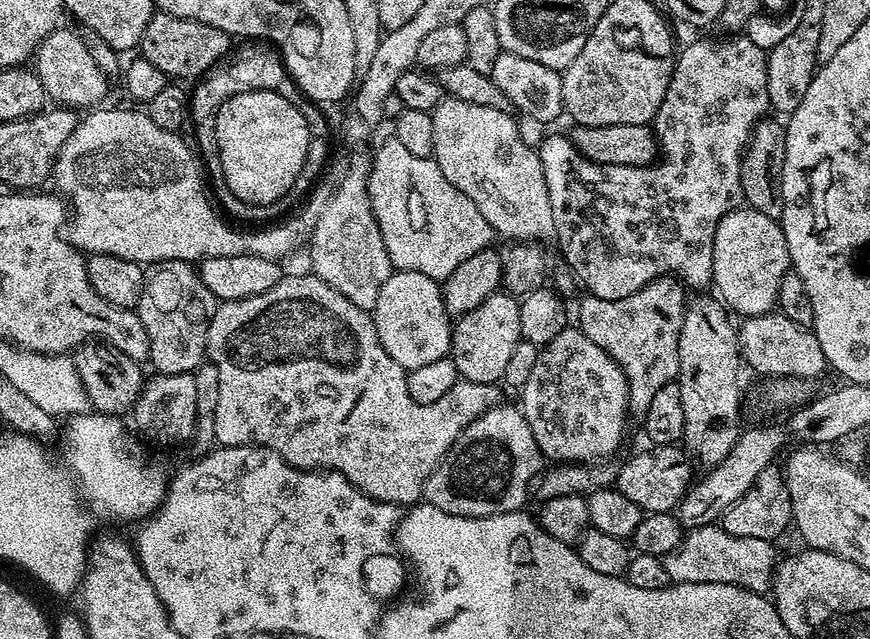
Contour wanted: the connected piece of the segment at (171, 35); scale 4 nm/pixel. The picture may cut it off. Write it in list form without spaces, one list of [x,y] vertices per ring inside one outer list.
[[[156,10],[153,11],[150,22],[142,34],[138,52],[141,52],[139,55],[149,65],[164,72],[168,78],[173,76],[200,78],[205,72],[217,67],[229,55],[227,52],[231,44],[234,44],[233,37],[214,26]]]

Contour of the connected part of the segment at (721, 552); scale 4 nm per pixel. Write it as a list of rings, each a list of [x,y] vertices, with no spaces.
[[[715,523],[685,531],[678,546],[663,556],[666,574],[672,584],[733,584],[748,592],[767,593],[776,571],[777,545],[762,538],[738,538]]]

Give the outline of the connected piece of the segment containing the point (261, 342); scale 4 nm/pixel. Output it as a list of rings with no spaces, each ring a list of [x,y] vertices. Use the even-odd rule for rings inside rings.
[[[307,275],[292,276],[289,280],[288,277],[281,278],[274,287],[266,290],[266,294],[258,294],[245,300],[230,300],[221,303],[220,309],[217,312],[215,309],[211,313],[206,324],[206,336],[208,332],[206,360],[211,366],[219,366],[221,375],[223,375],[219,423],[211,424],[210,427],[211,434],[216,435],[217,441],[215,443],[226,448],[246,448],[249,446],[268,448],[271,452],[277,452],[293,468],[339,472],[359,492],[364,492],[370,498],[382,501],[383,504],[415,505],[424,495],[426,478],[430,478],[430,474],[440,465],[440,459],[448,453],[452,443],[464,433],[465,428],[475,424],[485,412],[489,412],[490,409],[501,403],[499,387],[496,384],[479,384],[460,378],[457,379],[454,386],[450,386],[450,390],[446,390],[446,394],[442,394],[442,398],[438,398],[438,402],[430,402],[429,404],[414,402],[414,398],[410,398],[406,371],[380,345],[371,315],[365,309],[354,306],[354,302],[350,302],[342,294],[338,294],[338,290],[331,288],[319,276]],[[270,324],[280,324],[282,328],[268,330]]]

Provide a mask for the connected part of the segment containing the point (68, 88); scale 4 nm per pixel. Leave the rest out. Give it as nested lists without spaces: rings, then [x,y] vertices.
[[[53,29],[47,36],[45,36],[34,54],[34,61],[36,60],[36,68],[34,67],[34,74],[43,86],[45,95],[52,101],[56,100],[57,105],[81,110],[88,106],[94,106],[100,103],[108,92],[108,76],[99,68],[90,54],[90,48],[87,43],[84,44],[80,37],[76,36],[70,30],[56,30]]]

